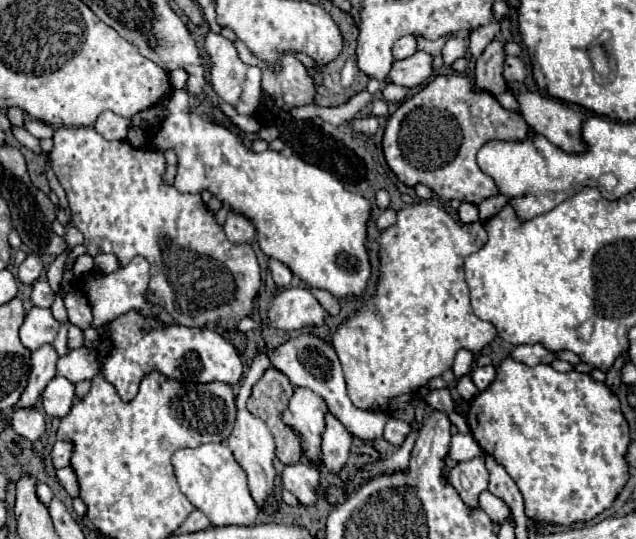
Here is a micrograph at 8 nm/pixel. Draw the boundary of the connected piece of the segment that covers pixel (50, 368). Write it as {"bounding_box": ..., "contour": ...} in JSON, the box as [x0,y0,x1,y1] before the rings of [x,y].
{"bounding_box":[16,344,58,406],"contour":[[[44,344],[32,352],[30,380],[16,406],[36,406],[44,386],[56,376],[56,362],[58,362],[58,352],[52,344]]]}

